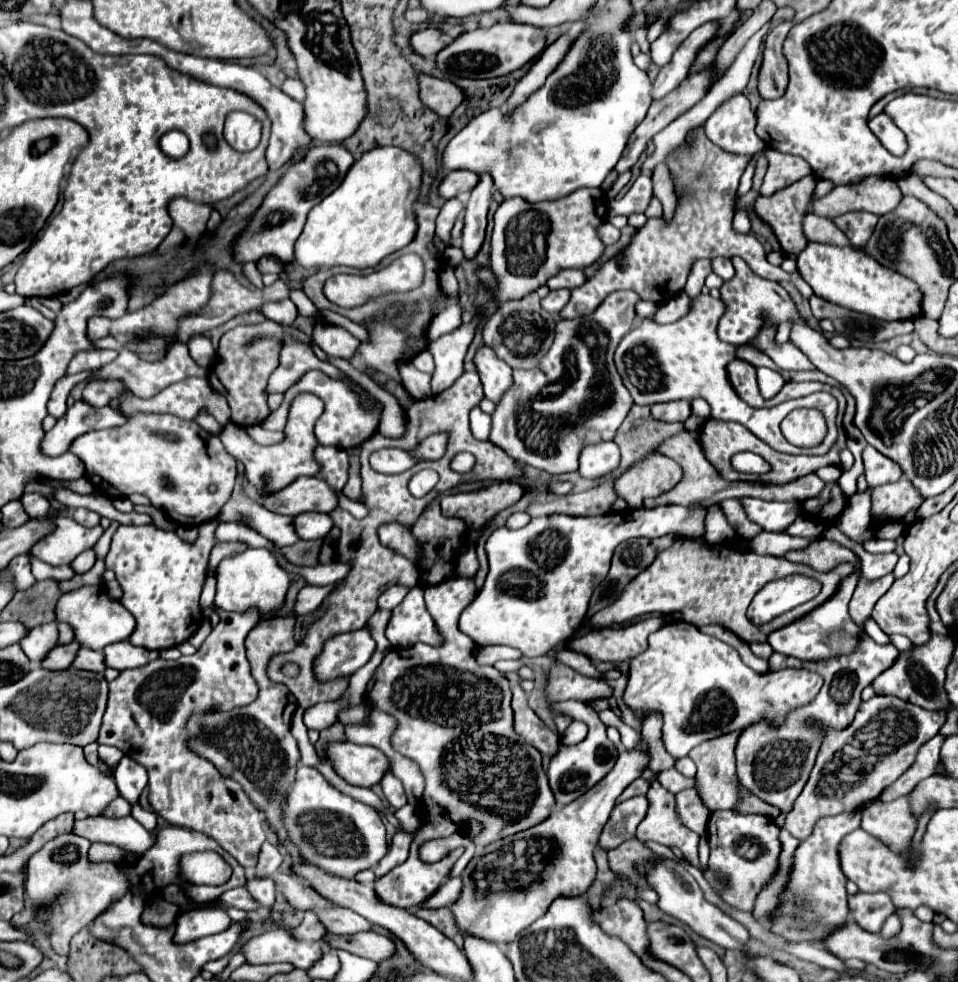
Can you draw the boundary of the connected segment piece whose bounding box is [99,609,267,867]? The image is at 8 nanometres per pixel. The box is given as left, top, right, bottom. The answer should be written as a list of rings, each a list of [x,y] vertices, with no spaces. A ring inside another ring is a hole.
[[[215,609],[221,617],[219,625],[213,627],[211,635],[191,657],[181,657],[177,661],[155,659],[147,667],[127,669],[119,673],[117,679],[109,683],[109,705],[103,717],[103,727],[99,733],[99,743],[121,749],[127,757],[141,763],[149,775],[149,803],[157,815],[161,815],[169,825],[187,827],[203,831],[223,845],[243,867],[257,865],[257,855],[261,845],[267,841],[261,811],[245,795],[243,787],[233,779],[223,777],[211,763],[189,749],[187,745],[187,723],[191,715],[205,715],[211,711],[231,711],[235,707],[245,707],[257,699],[259,687],[249,671],[249,661],[245,657],[245,637],[259,623],[259,613],[255,609],[245,613],[231,613]]]

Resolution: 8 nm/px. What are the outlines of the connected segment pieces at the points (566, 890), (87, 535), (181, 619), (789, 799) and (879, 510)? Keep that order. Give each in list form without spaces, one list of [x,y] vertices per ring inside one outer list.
[[[643,739],[635,749],[621,749],[615,767],[595,787],[591,787],[585,795],[581,795],[573,803],[553,811],[543,823],[539,823],[527,831],[521,831],[513,837],[513,839],[527,839],[527,841],[529,839],[549,841],[551,851],[543,859],[545,867],[537,875],[537,879],[531,881],[527,887],[513,889],[513,891],[503,889],[503,891],[479,895],[477,883],[475,883],[475,865],[477,865],[475,861],[477,859],[473,859],[463,873],[463,881],[465,881],[463,895],[459,897],[455,907],[451,907],[453,917],[459,923],[459,927],[465,933],[473,933],[473,935],[479,935],[481,939],[489,939],[493,943],[505,945],[511,939],[515,939],[515,935],[519,935],[519,931],[523,931],[523,927],[529,927],[533,921],[537,921],[541,915],[545,915],[549,903],[555,897],[583,895],[595,879],[597,869],[595,869],[595,861],[593,861],[593,851],[597,849],[603,825],[609,821],[609,815],[615,807],[617,797],[625,791],[625,787],[629,783],[633,783],[635,779],[641,777],[641,773],[649,765],[649,761],[651,761],[651,757],[649,757],[649,751],[647,751],[647,745]]]
[[[57,513],[51,521],[53,531],[29,549],[33,557],[49,565],[69,565],[79,553],[91,549],[103,535],[101,527],[83,527],[69,515]]]
[[[217,519],[203,523],[203,533],[195,543],[185,543],[175,531],[163,531],[155,525],[117,527],[105,563],[107,569],[115,571],[123,589],[123,607],[127,607],[137,619],[135,635],[129,639],[133,645],[161,651],[177,647],[195,635],[203,621],[199,597],[207,577],[209,551],[217,543],[217,525]]]
[[[863,637],[859,643],[859,651],[855,655],[847,655],[843,659],[829,659],[827,663],[803,663],[799,659],[791,659],[787,655],[773,653],[769,659],[769,671],[779,669],[809,669],[819,673],[825,683],[813,703],[793,711],[787,717],[787,723],[779,729],[771,727],[769,723],[759,723],[739,733],[735,745],[737,757],[737,779],[739,783],[751,791],[755,797],[763,799],[765,803],[777,807],[781,813],[789,813],[795,799],[803,791],[809,773],[815,765],[815,757],[821,749],[821,741],[827,729],[845,729],[855,719],[855,713],[861,705],[861,691],[873,683],[885,669],[889,669],[899,657],[899,651],[893,645],[877,645],[871,637]]]
[[[906,479],[873,489],[871,499],[873,499],[871,519],[874,520],[877,514],[881,514],[881,523],[899,521],[903,519],[903,513],[915,509],[921,503],[919,495],[915,493],[915,487],[911,487],[911,481]]]

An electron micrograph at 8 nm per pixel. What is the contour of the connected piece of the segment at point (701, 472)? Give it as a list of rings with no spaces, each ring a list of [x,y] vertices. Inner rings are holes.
[[[681,431],[681,433],[673,435],[673,437],[669,437],[669,439],[665,439],[657,447],[657,451],[661,455],[667,455],[667,457],[675,459],[683,467],[685,475],[683,475],[681,483],[677,487],[673,487],[671,491],[667,491],[667,493],[663,493],[659,497],[645,499],[644,507],[652,508],[670,504],[685,505],[685,507],[711,507],[713,503],[723,499],[723,495],[719,495],[719,491],[723,491],[723,485],[727,485],[727,481],[721,479],[721,475],[715,471],[715,467],[711,467],[711,463],[705,459],[705,455],[701,451],[701,445],[697,443],[697,439],[689,431]]]

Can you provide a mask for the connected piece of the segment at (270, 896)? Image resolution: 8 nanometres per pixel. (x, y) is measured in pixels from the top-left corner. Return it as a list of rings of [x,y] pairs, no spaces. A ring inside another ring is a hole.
[[[249,879],[247,881],[247,891],[265,907],[271,907],[275,903],[275,881],[273,879]]]

